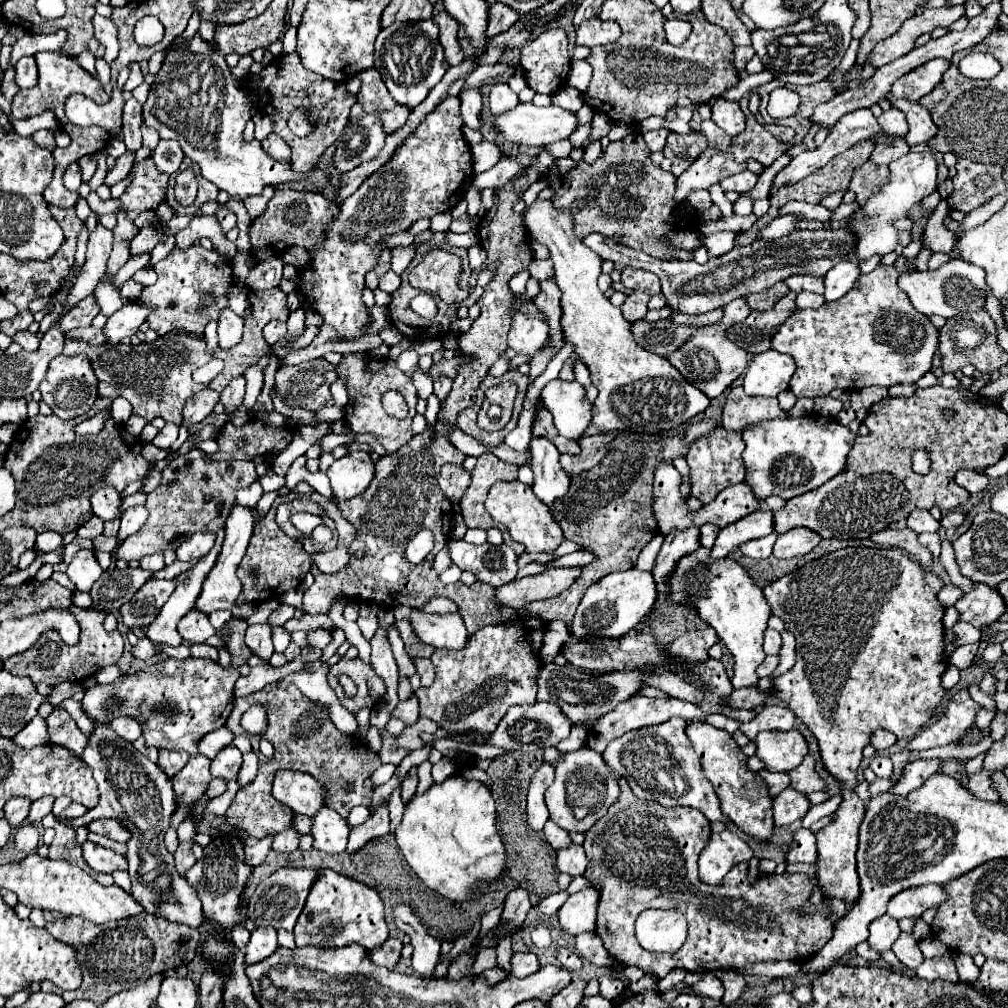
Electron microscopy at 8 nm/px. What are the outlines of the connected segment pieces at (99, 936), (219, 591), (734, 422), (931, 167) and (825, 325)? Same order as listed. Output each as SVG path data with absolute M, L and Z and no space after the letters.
M139 913L135 917L127 917L123 921L97 925L85 921L81 917L63 917L55 923L47 923L47 931L57 941L69 941L69 945L77 947L79 963L83 967L83 983L77 991L63 991L55 987L51 981L41 983L41 991L57 993L65 1001L87 999L101 1007L109 997L123 989L131 989L143 981L147 981L155 973L163 973L173 967L183 967L197 955L197 947L201 935L197 929L187 925L171 923L167 919Z
M237 505L237 507L231 507L231 515L227 517L227 523L225 523L225 539L221 543L221 551L219 551L219 559L215 561L215 567L207 573L205 581L203 581L203 589L199 593L199 599L195 601L195 609L203 611L203 613L213 613L217 609L231 609L241 593L241 581L237 577L237 567L247 551L247 545L249 545L249 539L253 535L253 525L255 525L255 519L253 519L253 513L251 509L243 507L243 505Z
M737 385L727 395L721 425L727 431L741 431L747 425L755 425L765 419L777 419L785 415L787 413L779 407L779 401L775 397L749 397L743 393L743 387Z
M909 151L907 155L899 157L897 161L893 161L891 167L891 179L885 187L881 187L881 191L877 195L873 195L865 207L859 207L851 219L847 221L847 225L855 231L855 235L859 237L857 241L857 251L863 259L869 259L873 255L885 255L889 251L895 249L899 233L893 229L893 219L903 219L907 217L907 211L919 203L923 197L931 195L937 189L937 161L933 157L933 153L929 151Z
M879 263L869 275L861 275L855 287L839 301L825 303L819 309L795 311L771 339L771 349L789 353L795 361L795 375L789 381L789 389L797 397L821 397L833 389L863 389L871 385L891 387L897 383L915 383L927 371L931 371L931 359L937 351L937 327L927 315L915 311L907 301L907 295L897 287L899 271L895 265Z

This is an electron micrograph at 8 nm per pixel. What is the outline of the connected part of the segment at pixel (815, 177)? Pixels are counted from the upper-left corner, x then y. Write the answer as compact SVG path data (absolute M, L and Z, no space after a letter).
M867 139L867 141L857 143L855 147L847 149L845 153L835 155L835 159L831 159L825 167L821 167L819 171L815 171L815 173L807 175L807 177L805 177L805 179L801 179L799 183L791 183L791 185L783 185L783 187L779 187L779 189L771 189L771 195L769 195L769 203L771 203L771 207L769 207L767 215L765 215L765 217L761 217L761 219L757 219L757 223L755 223L749 231L739 233L739 235L737 235L737 239L739 239L739 237L757 237L757 233L759 233L759 231L761 231L761 229L763 229L763 227L771 221L771 219L775 219L775 217L779 215L779 209L781 209L785 203L789 203L789 201L819 203L825 195L829 195L829 193L833 193L833 191L839 191L839 189L841 189L841 191L847 191L847 187L849 187L849 181L851 181L851 175L853 175L855 167L863 165L863 163L869 159L871 151L873 151L873 143L871 143L871 139Z

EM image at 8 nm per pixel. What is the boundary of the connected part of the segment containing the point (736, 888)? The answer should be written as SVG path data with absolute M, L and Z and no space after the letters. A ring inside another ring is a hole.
M619 779L621 795L611 805L609 813L599 819L585 833L585 853L589 859L589 869L585 877L593 883L601 885L601 901L597 909L597 933L603 939L605 949L625 965L635 965L645 973L663 979L671 969L685 969L693 973L709 973L721 967L727 969L743 969L757 961L795 961L805 963L811 959L833 933L835 923L847 913L847 903L841 899L825 897L829 913L821 913L809 901L815 885L819 885L817 877L809 877L805 873L783 873L783 875L761 875L757 885L749 885L747 881L747 863L735 865L729 875L725 875L721 885L705 885L697 877L695 867L695 843L701 843L701 835L711 833L709 821L705 815L691 807L663 807L659 803L647 803L637 799L627 779ZM679 907L689 923L689 937L683 949L675 955L667 953L651 953L645 951L635 937L635 919L645 909L671 909Z

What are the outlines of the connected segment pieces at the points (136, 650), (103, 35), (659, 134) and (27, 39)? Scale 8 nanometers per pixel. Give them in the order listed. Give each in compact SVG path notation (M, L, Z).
M145 637L145 639L139 639L139 643L137 645L133 645L131 647L131 655L133 657L137 657L137 659L151 659L153 655L155 655L155 647L151 647L153 643Z
M95 15L93 17L93 29L95 29L95 37L101 41L101 45L105 47L105 61L113 63L119 51L119 43L117 43L117 27L113 25L111 19Z
M655 129L655 131L649 131L649 133L643 133L643 139L645 139L645 143L651 151L663 151L667 135L669 135L667 129Z
M25 33L25 37L18 39L12 46L9 65L13 67L19 57L25 55L35 55L39 51L59 51L67 39L67 33L55 33L55 35L35 35L35 33Z

